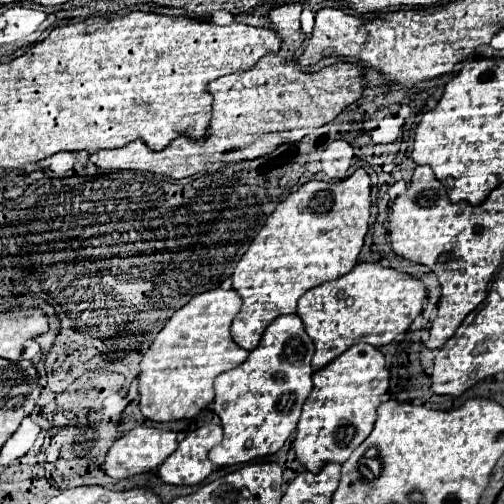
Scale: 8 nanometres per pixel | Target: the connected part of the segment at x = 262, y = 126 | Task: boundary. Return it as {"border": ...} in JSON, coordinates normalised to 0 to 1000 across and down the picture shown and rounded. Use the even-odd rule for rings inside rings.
{"border":[[[593,6],[542,14],[534,22],[534,54],[550,62],[558,97],[550,105],[526,105],[514,125],[506,125],[492,141],[442,149],[411,169],[411,181],[423,188],[423,220],[403,276],[375,276],[355,268],[319,300],[300,300],[288,280],[272,276],[236,296],[196,300],[188,327],[200,335],[300,339],[343,355],[363,355],[399,339],[431,339],[446,323],[530,308],[558,284],[597,280],[625,252],[661,240],[688,208],[716,192],[720,141],[716,129],[673,121],[641,133],[637,141],[605,145],[577,123],[585,97],[605,77],[593,54],[597,18],[601,10]],[[536,145],[550,153],[550,161],[536,161]]]}

